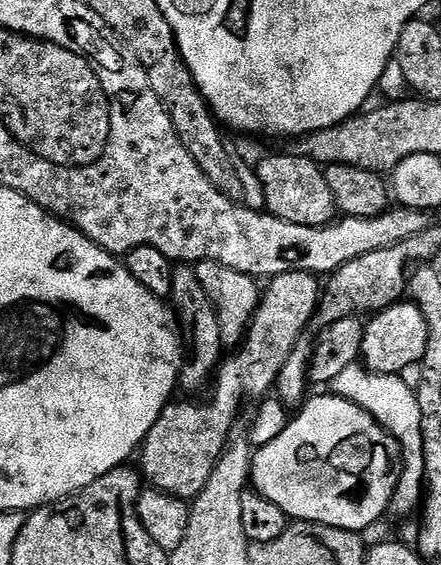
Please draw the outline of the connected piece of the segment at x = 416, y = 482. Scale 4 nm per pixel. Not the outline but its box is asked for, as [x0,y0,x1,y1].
[333,364,425,519]

